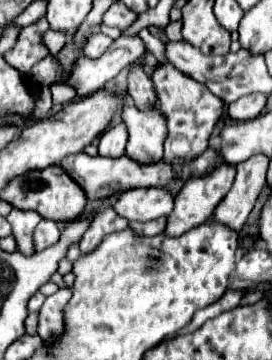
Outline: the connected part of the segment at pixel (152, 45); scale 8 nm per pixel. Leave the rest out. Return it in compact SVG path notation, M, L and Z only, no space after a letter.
M148 28L142 29L138 36L143 40L145 48L152 51L160 64L166 64L168 61L165 58L165 48L162 42L150 34Z

